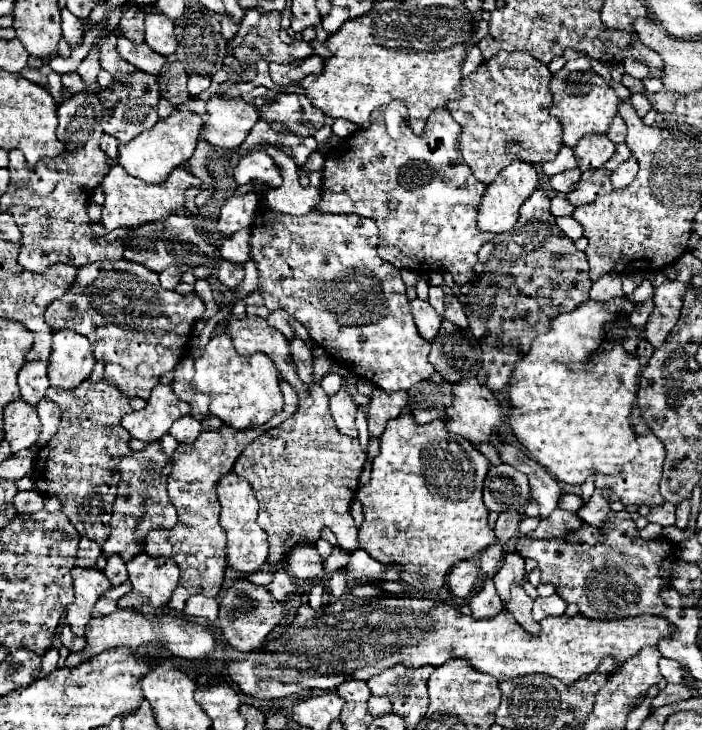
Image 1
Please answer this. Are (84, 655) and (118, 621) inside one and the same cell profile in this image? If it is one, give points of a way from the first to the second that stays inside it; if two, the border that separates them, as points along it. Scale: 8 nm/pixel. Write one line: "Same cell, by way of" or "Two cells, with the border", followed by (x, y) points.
Same cell, by way of (101, 638)

